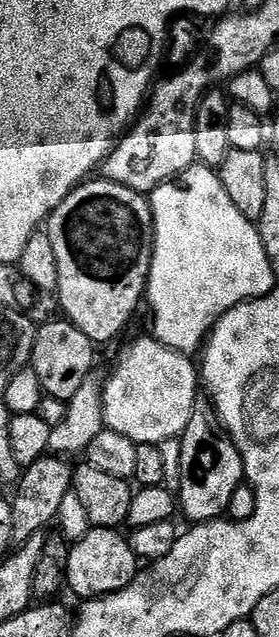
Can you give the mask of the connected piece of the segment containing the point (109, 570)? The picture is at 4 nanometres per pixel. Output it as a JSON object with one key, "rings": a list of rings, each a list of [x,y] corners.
{"rings":[[[91,527],[84,538],[73,541],[66,570],[66,584],[79,596],[79,601],[94,600],[97,596],[119,592],[137,578],[140,571],[138,555],[132,550],[129,539],[122,534],[113,528]]]}

